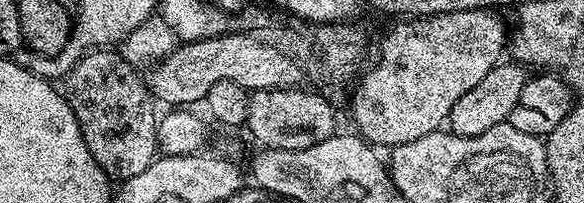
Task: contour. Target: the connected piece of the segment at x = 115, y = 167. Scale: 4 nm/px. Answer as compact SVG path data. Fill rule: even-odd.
M99 47L83 53L64 78L66 102L72 107L72 115L76 115L80 135L88 151L92 151L92 159L96 159L107 177L118 183L132 179L132 175L140 175L159 152L155 102L138 73L135 66L123 59L121 52Z

